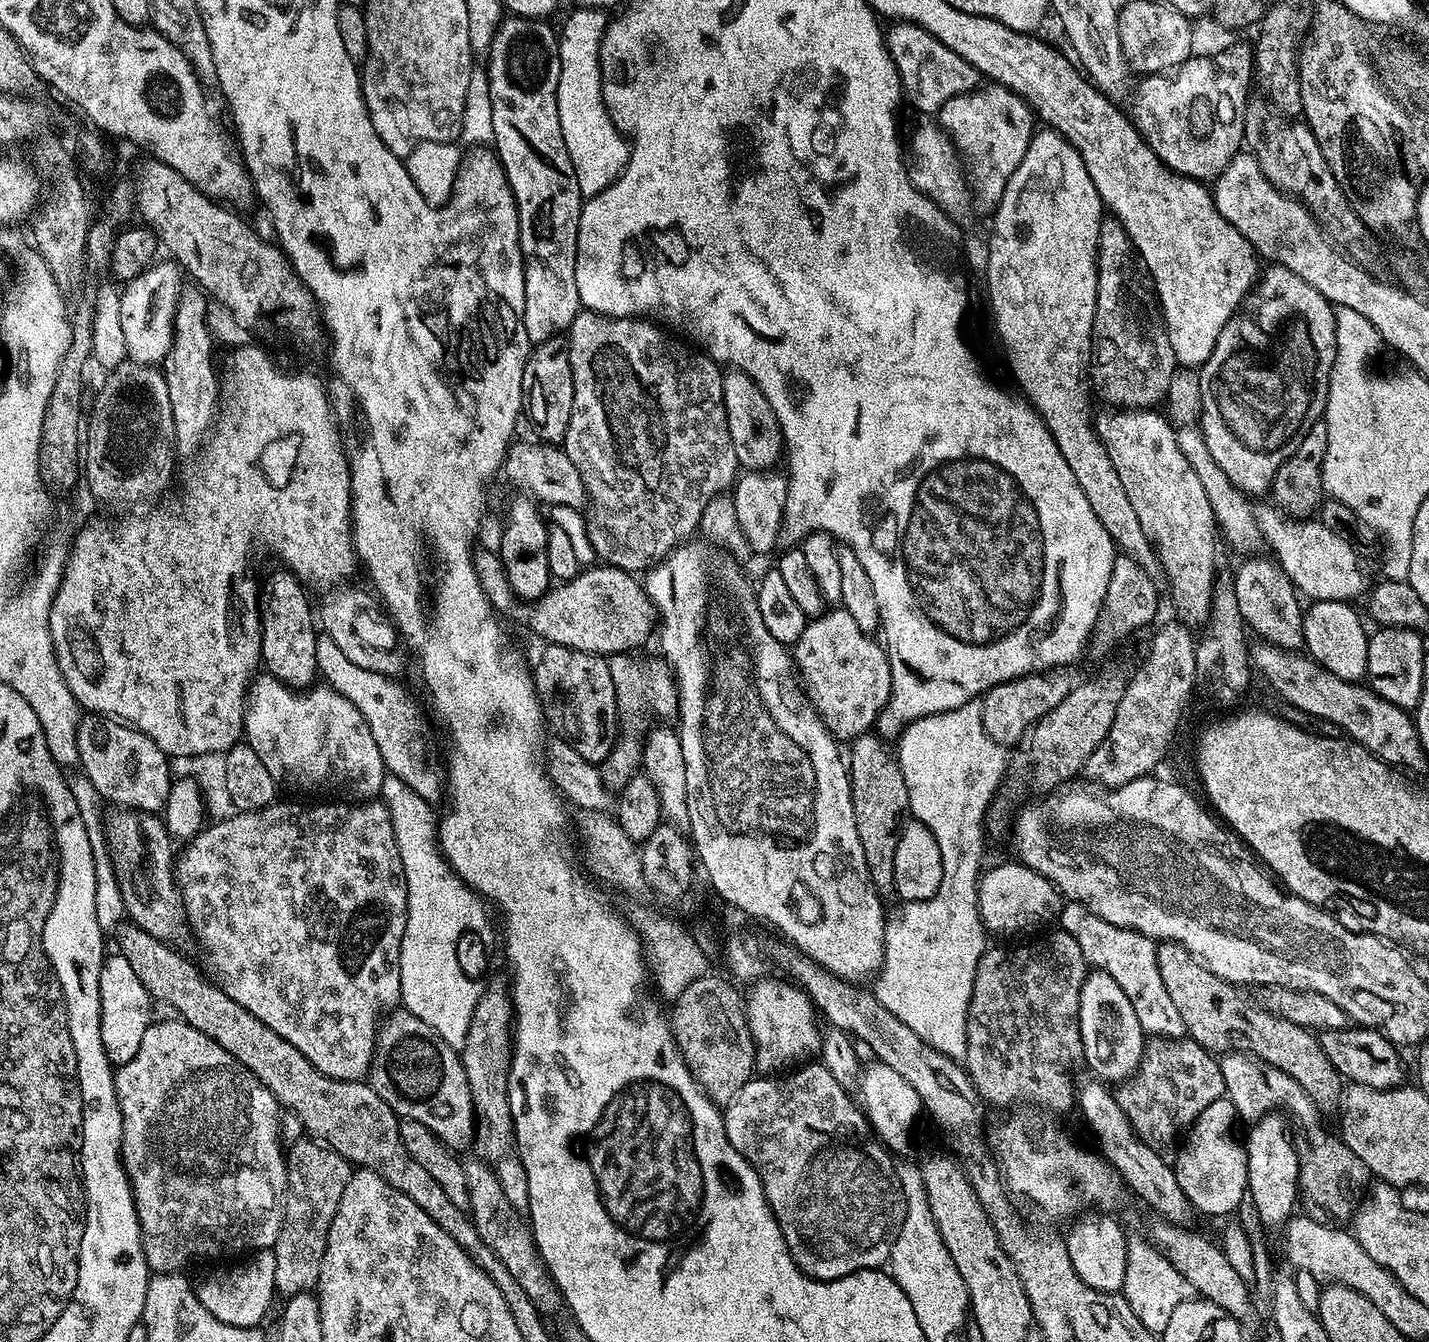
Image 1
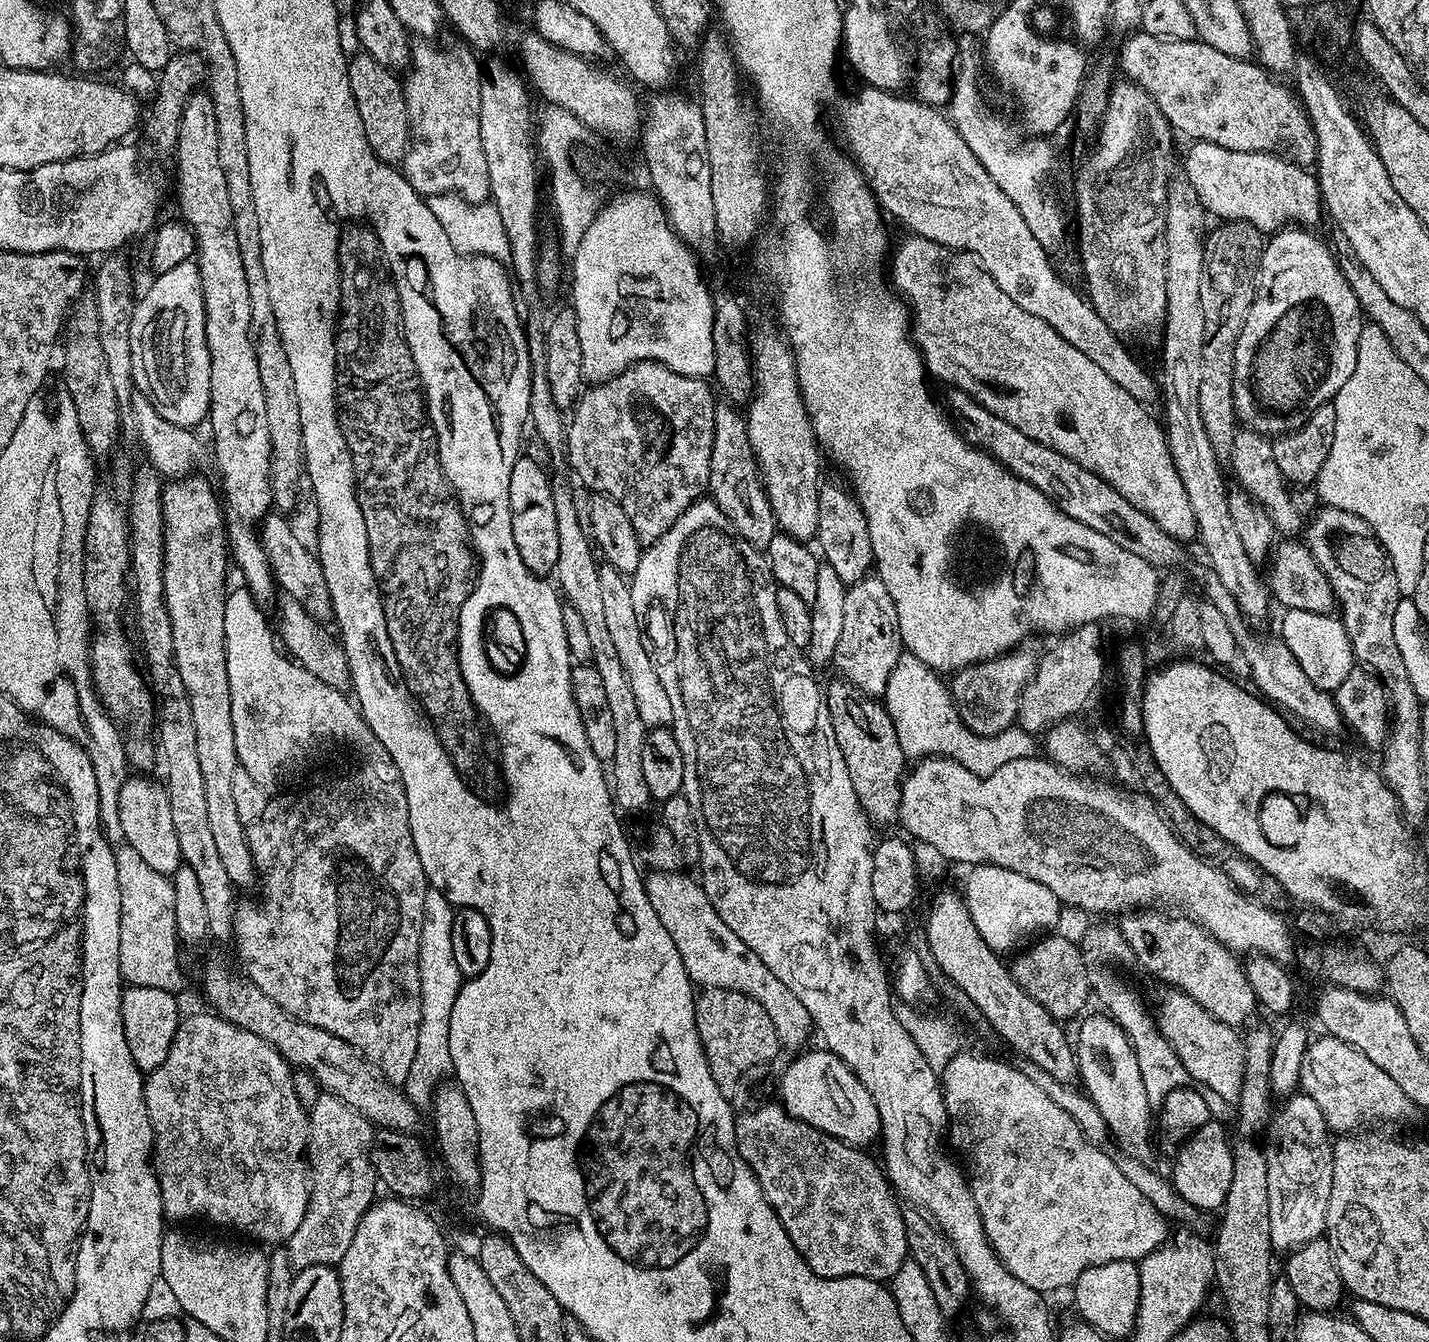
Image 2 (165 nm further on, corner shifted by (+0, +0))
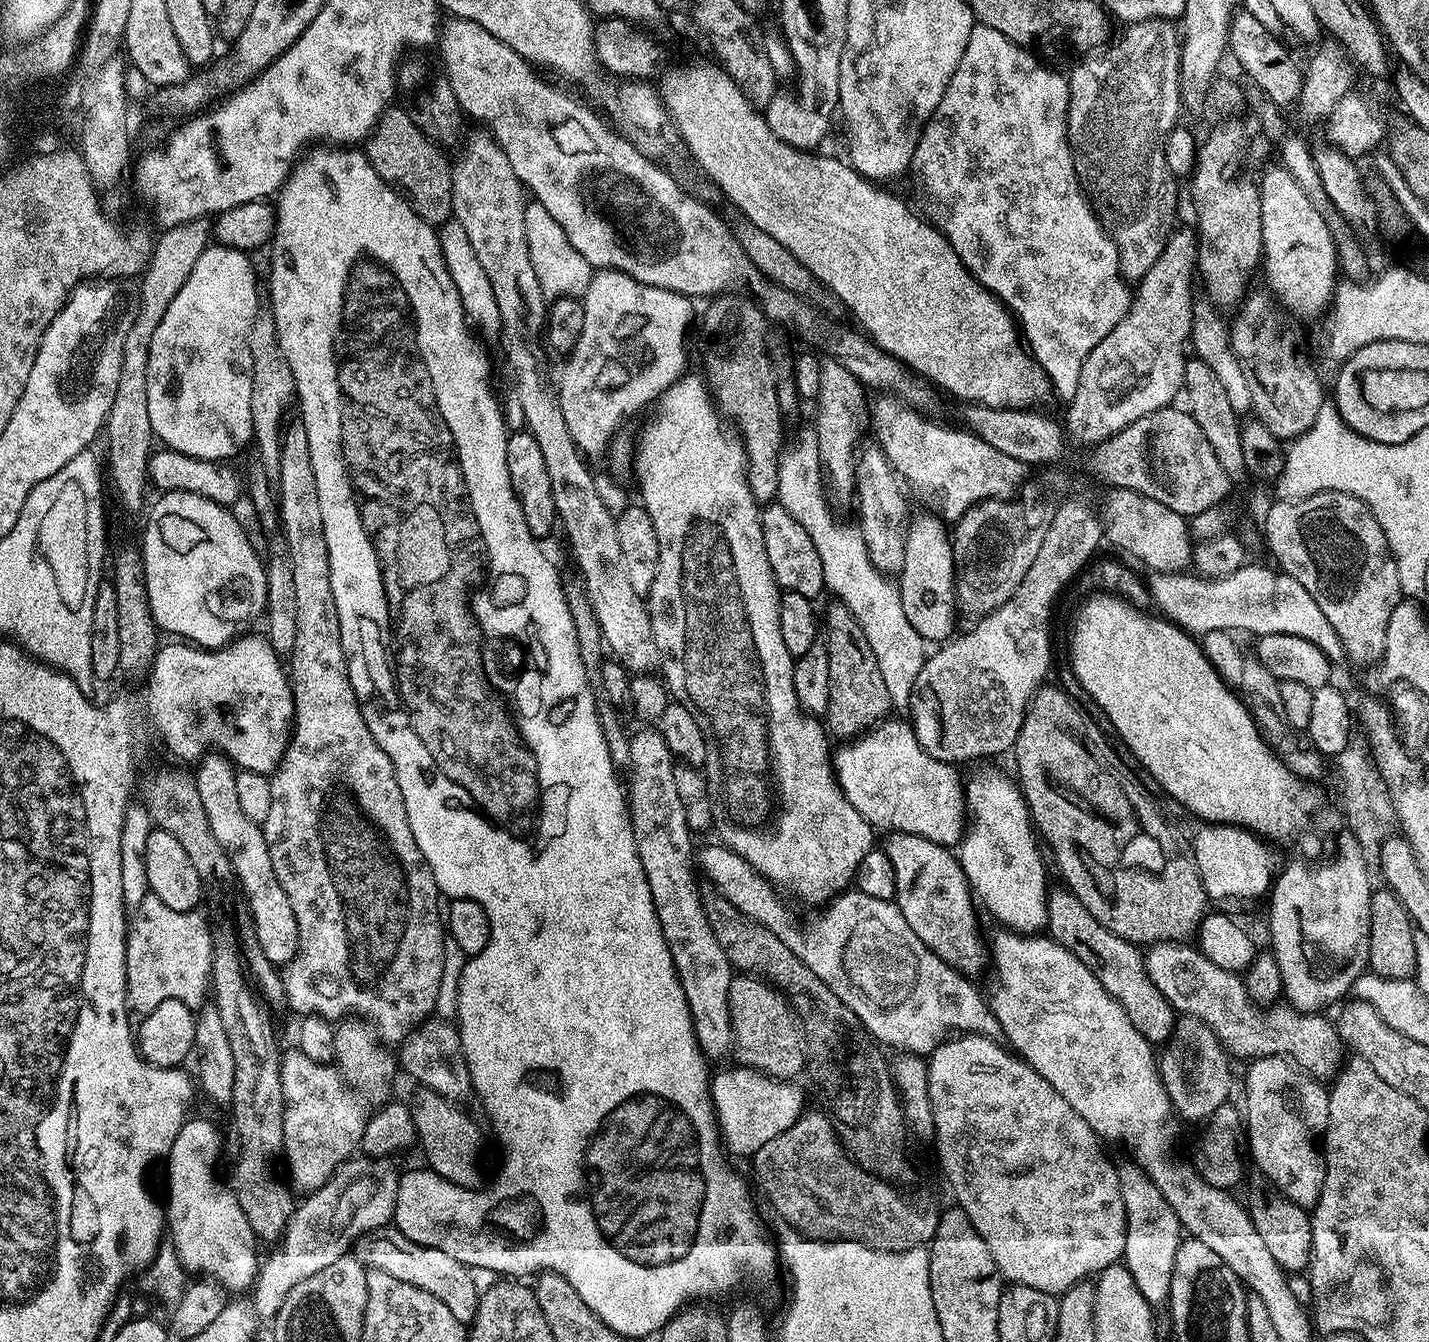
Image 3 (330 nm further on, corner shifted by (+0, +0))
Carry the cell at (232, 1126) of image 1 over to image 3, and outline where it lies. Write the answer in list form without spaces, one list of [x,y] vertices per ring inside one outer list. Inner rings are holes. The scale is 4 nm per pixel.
[[[292,1046],[280,1057],[280,1077],[284,1095],[284,1146],[283,1159],[288,1159],[288,1172],[292,1175],[291,1187],[297,1193],[309,1194],[320,1188],[335,1168],[359,1149],[366,1119],[366,1108],[358,1095],[347,1087],[331,1063],[311,1061],[297,1046]]]

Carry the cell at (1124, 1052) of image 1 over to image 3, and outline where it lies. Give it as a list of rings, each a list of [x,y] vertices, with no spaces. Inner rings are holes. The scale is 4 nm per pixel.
[[[1125,1162],[1119,1165],[1120,1193],[1126,1214],[1126,1242],[1122,1264],[1128,1268],[1131,1278],[1142,1298],[1151,1306],[1167,1305],[1170,1294],[1170,1274],[1174,1268],[1174,1254],[1182,1239],[1180,1219],[1170,1210],[1162,1190],[1137,1164]]]

